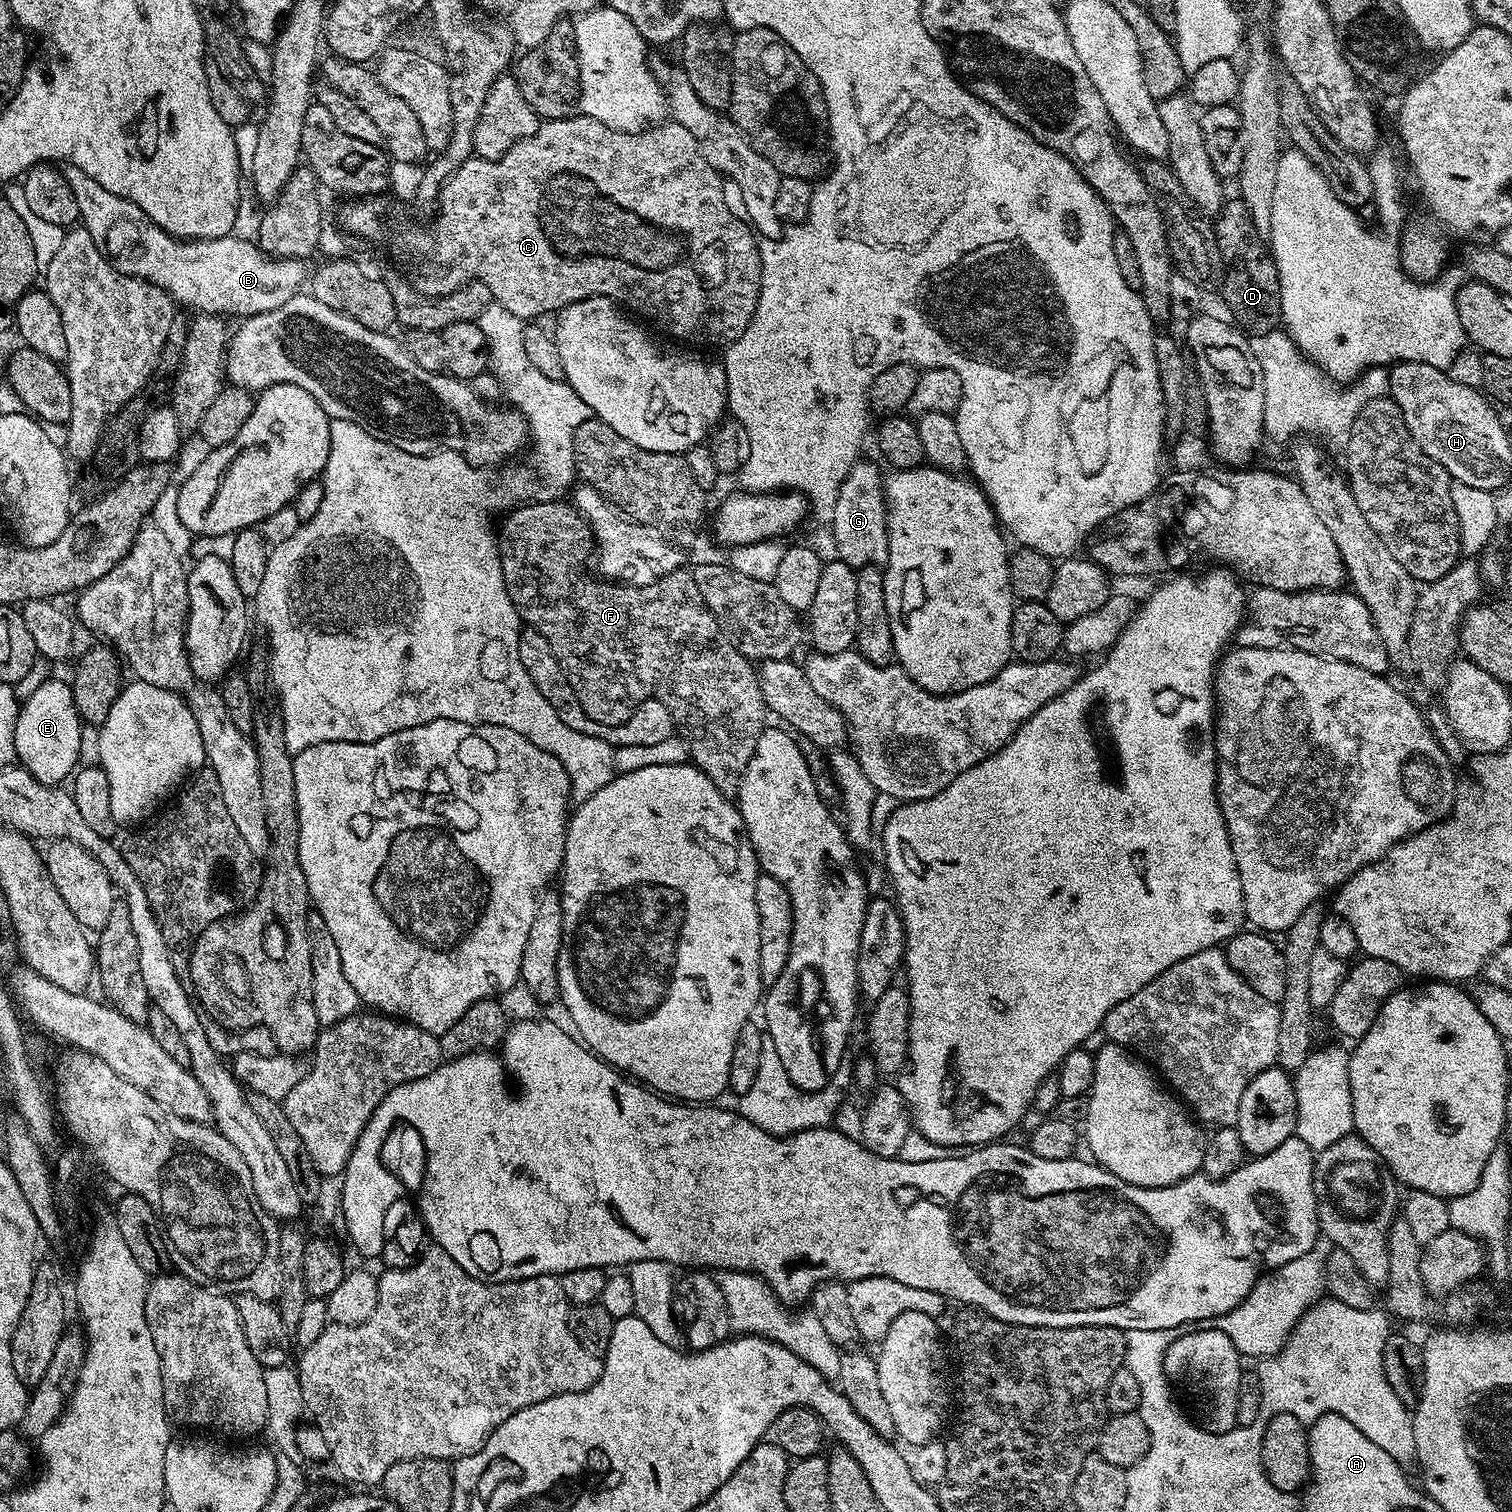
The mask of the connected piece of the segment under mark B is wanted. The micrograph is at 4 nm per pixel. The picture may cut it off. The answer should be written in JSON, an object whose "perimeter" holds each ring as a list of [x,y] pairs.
{"perimeter":[[[64,164],[62,171],[66,182],[70,182],[74,202],[78,202],[82,227],[94,238],[100,253],[122,274],[156,284],[177,305],[193,308],[193,313],[225,318],[266,314],[290,302],[309,279],[310,268],[304,260],[277,260],[275,256],[267,256],[259,243],[251,244],[239,234],[211,238],[171,236],[137,204],[110,194],[110,190],[98,186],[78,166]]]}

